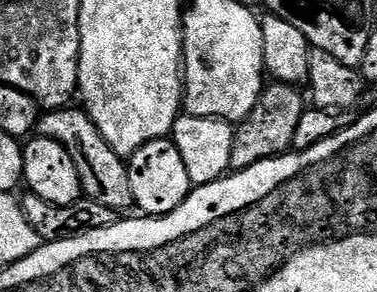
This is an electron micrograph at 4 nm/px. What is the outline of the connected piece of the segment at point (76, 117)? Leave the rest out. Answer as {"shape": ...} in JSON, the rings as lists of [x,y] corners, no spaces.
{"shape":[[[67,107],[65,109],[52,109],[43,112],[38,119],[37,136],[51,137],[53,141],[60,143],[64,147],[64,151],[68,151],[68,155],[72,155],[72,163],[76,163],[76,171],[80,175],[83,194],[89,200],[96,203],[104,203],[104,207],[112,207],[115,211],[122,211],[122,209],[133,210],[135,203],[132,187],[128,183],[127,162],[120,155],[116,155],[116,151],[112,151],[112,147],[108,147],[104,135],[100,135],[96,123],[92,123],[92,119],[87,115],[85,108],[74,108]]]}

